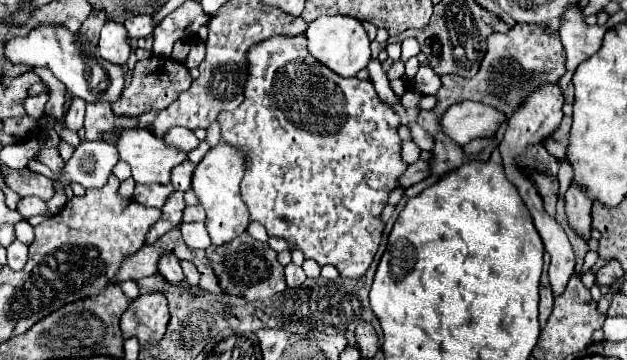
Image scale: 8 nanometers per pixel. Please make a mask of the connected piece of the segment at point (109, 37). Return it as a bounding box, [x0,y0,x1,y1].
[98,21,130,65]

